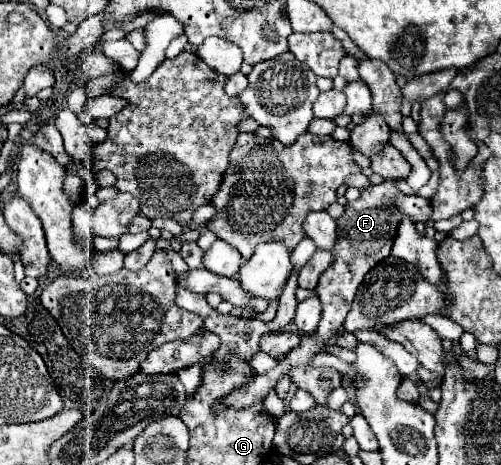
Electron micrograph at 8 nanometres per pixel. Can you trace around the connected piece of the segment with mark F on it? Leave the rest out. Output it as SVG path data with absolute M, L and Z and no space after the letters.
M384 180L376 186L368 186L362 190L360 198L354 202L348 202L344 208L342 218L336 220L338 224L338 232L342 232L332 248L334 260L328 266L328 270L320 276L320 282L316 286L316 292L320 296L322 302L322 320L320 326L316 330L316 336L304 336L302 344L294 350L288 352L288 358L278 362L276 368L268 370L266 374L254 376L254 382L248 384L246 388L234 390L232 394L228 394L220 404L214 406L214 410L218 410L220 406L226 408L246 408L252 406L256 402L264 402L264 398L268 396L268 392L274 388L276 380L286 376L290 368L294 366L308 366L312 362L312 358L322 350L322 346L328 342L328 338L332 338L336 332L340 332L342 322L346 318L346 314L350 312L354 294L358 290L358 286L362 284L362 278L366 272L370 272L378 262L382 262L382 258L390 256L392 244L394 244L394 234L398 230L398 222L402 222L402 218L410 218L412 222L420 222L420 220L428 220L432 214L432 206L430 200L418 196L418 194L404 194L396 188L398 180Z

